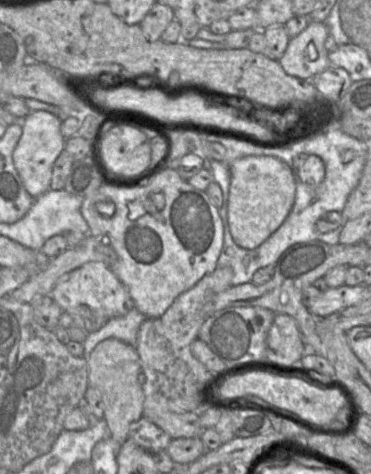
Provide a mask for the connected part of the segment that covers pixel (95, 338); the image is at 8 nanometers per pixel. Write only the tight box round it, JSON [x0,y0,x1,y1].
[66,307,147,360]

